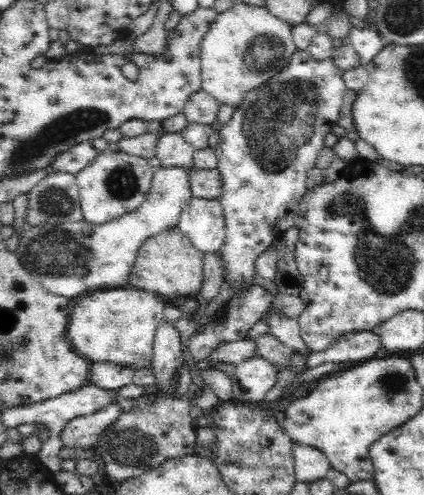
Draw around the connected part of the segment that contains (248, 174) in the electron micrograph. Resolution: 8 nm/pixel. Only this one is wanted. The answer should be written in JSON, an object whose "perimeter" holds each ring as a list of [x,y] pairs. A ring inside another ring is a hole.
{"perimeter":[[[297,50],[290,62],[265,84],[248,92],[236,107],[232,118],[220,130],[218,143],[218,166],[220,171],[220,204],[225,215],[226,236],[219,251],[223,266],[223,282],[235,286],[236,294],[250,290],[254,280],[260,278],[255,264],[276,238],[295,226],[295,210],[310,187],[307,184],[308,170],[316,167],[324,136],[337,124],[341,100],[347,90],[340,70],[332,59],[318,62],[310,58],[306,50]]]}

